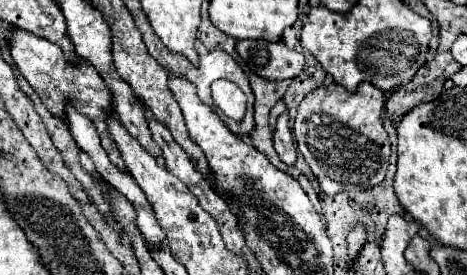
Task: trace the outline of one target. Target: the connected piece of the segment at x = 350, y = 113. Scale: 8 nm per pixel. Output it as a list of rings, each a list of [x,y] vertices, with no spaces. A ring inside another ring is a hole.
[[[330,83],[304,97],[294,121],[294,141],[324,193],[336,195],[372,189],[384,181],[390,159],[390,141],[382,125],[382,109],[384,93],[368,83],[360,83],[356,91]]]

